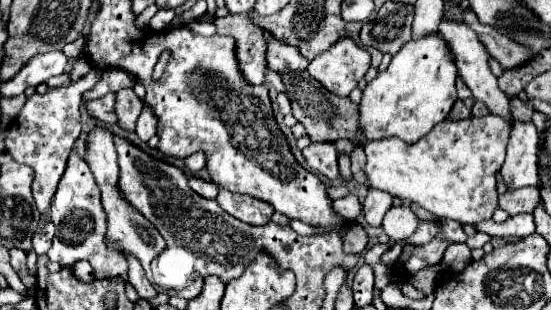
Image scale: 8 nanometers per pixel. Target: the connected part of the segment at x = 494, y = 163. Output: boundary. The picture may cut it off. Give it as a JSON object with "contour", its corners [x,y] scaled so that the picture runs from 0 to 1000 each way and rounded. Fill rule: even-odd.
{"contour":[[[907,374],[802,387],[751,465],[711,439],[668,452],[661,561],[675,606],[773,671],[795,703],[864,729],[904,665],[900,548],[907,548],[926,452],[926,400]]]}

